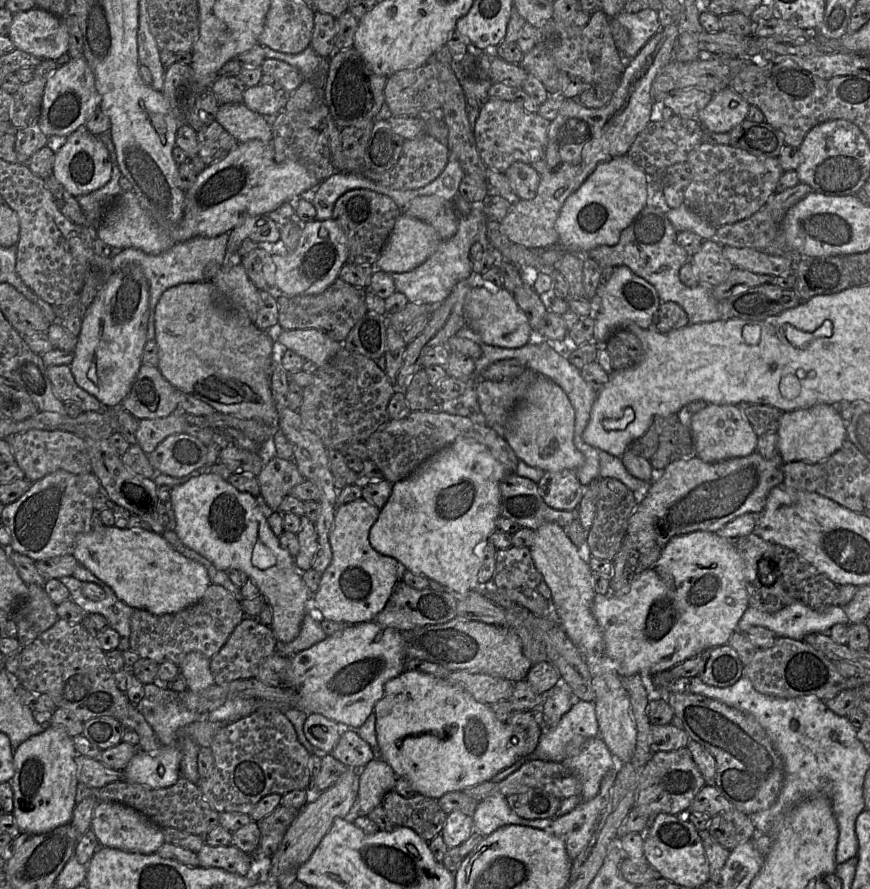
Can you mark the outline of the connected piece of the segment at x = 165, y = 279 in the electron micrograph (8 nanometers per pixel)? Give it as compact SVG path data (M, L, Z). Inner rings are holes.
M229 232L215 237L195 237L191 240L180 242L171 248L158 253L145 253L136 248L125 248L111 256L114 271L120 270L129 264L141 267L149 282L149 320L147 339L155 339L155 308L162 293L170 287L182 283L211 281L211 279L225 266L227 266L227 242Z

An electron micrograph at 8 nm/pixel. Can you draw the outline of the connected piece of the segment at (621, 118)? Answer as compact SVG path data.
M678 20L662 27L626 66L620 78L620 84L611 100L601 108L587 108L578 99L566 98L556 117L550 121L545 147L547 168L541 175L537 195L531 200L519 199L513 203L500 222L502 232L513 242L529 249L553 247L559 241L555 224L566 199L575 192L593 173L598 164L619 158L627 154L637 135L652 120L653 98L652 86L660 71L673 60L674 47L679 35Z

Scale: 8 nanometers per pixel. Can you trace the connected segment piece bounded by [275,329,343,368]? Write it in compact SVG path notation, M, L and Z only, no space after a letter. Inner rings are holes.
M282 329L277 331L275 339L287 349L300 355L302 358L312 361L318 368L324 366L343 346L342 343L337 342L325 333L316 329Z

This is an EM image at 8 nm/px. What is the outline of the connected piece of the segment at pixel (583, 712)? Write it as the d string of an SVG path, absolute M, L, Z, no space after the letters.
M577 701L572 708L564 714L558 725L554 729L547 729L541 726L541 737L535 751L521 758L512 766L497 773L491 781L500 782L504 778L518 770L523 764L531 760L542 760L563 763L564 760L578 754L583 743L589 738L599 735L599 725L596 718L595 705L593 702Z

